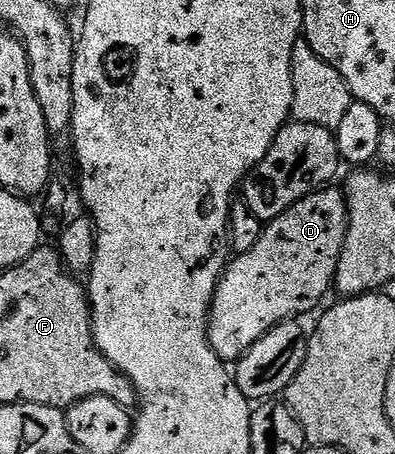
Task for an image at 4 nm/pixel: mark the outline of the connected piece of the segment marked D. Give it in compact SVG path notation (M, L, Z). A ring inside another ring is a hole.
M323 188L304 196L296 204L289 206L280 216L276 216L262 228L256 248L231 257L222 278L214 290L210 305L210 315L206 318L206 335L216 356L227 364L237 363L274 326L289 322L294 314L306 314L322 302L326 293L331 293L340 252L346 239L346 196L341 189Z

